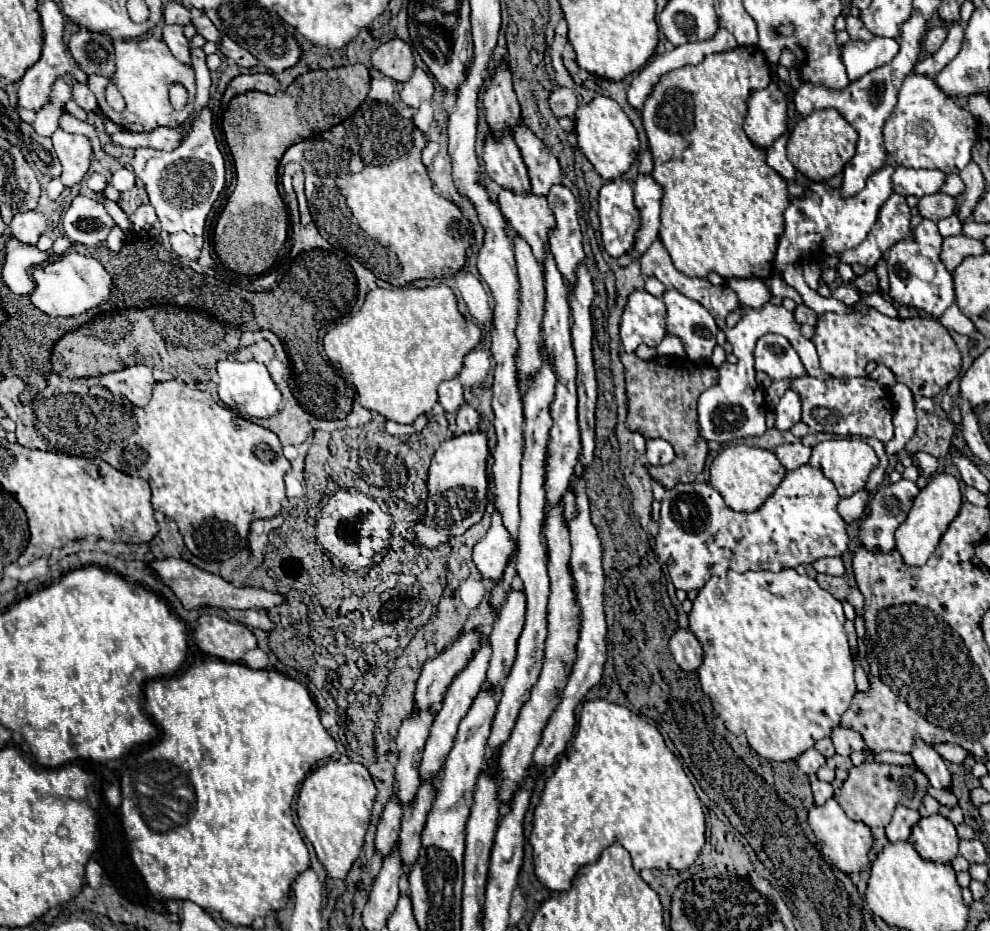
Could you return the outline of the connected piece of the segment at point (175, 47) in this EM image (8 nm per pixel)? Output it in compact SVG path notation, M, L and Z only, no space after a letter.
M165 26L163 28L163 40L169 46L171 54L183 62L185 66L193 68L191 64L191 52L189 52L189 40L183 36L183 26Z

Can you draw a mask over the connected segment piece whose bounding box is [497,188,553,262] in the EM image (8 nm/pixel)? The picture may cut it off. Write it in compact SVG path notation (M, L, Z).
M499 188L497 202L507 222L511 222L511 228L529 242L535 258L541 262L545 242L549 240L549 226L553 226L553 214L549 214L545 196L537 196L533 192L517 194L513 190Z

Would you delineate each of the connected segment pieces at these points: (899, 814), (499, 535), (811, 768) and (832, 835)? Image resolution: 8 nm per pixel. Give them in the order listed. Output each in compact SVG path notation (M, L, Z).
M897 806L889 826L885 828L885 834L889 838L889 842L897 842L897 840L907 840L911 834L911 828L919 822L919 812L917 810L909 810L905 806Z
M493 512L493 522L487 530L487 536L481 538L473 548L473 562L477 566L477 572L489 580L501 578L501 570L505 570L509 554L513 554L509 532L501 526L499 514Z
M809 748L805 750L799 758L797 758L797 766L801 772L805 774L815 774L819 770L819 766L825 764L825 758L821 754L817 754L815 748Z
M831 798L823 806L813 806L809 810L809 826L813 828L819 844L821 844L821 854L831 860L841 872L853 874L853 872L863 872L869 866L869 850L873 846L873 836L871 828L865 826L863 822L855 822L845 816L843 808Z

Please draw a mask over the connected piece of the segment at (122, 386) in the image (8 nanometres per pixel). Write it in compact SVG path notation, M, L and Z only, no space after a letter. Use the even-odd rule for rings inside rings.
M135 364L125 370L119 370L119 372L99 376L99 384L109 388L115 394L125 396L131 404L145 406L151 398L151 390L157 382L155 382L149 366Z

